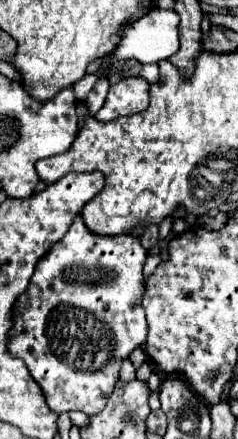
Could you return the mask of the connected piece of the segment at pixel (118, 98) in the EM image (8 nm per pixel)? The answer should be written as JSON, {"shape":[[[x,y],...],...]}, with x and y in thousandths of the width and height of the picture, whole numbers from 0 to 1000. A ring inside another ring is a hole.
{"shape":[[[588,173],[513,178],[504,187],[462,196],[445,232],[412,251],[403,269],[420,278],[462,278],[479,269],[571,260],[605,251],[622,241],[622,200],[630,191]]]}

